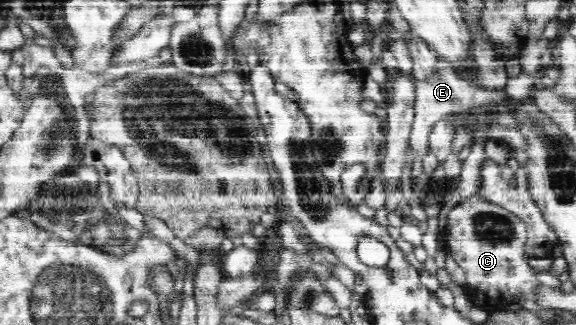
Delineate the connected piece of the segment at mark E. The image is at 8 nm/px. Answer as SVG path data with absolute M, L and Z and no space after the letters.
M436 51L435 69L430 75L426 75L426 79L416 84L416 103L415 118L411 127L408 145L410 145L413 153L422 159L430 153L430 138L432 128L440 119L446 119L452 113L463 113L474 106L500 105L510 104L508 93L504 89L488 89L482 85L468 84L459 79L456 74L455 63L448 60L448 57L442 57Z

